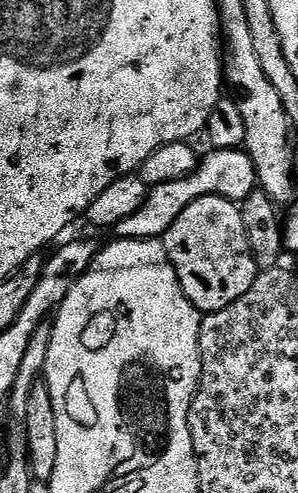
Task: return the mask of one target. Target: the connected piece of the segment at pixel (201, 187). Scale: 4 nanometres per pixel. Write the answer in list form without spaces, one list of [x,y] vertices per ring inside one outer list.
[[[210,149],[209,155],[202,157],[197,163],[197,170],[191,172],[183,180],[172,181],[171,184],[161,184],[152,187],[149,195],[143,200],[143,208],[135,212],[135,216],[127,216],[115,228],[118,239],[133,239],[143,241],[145,239],[160,239],[179,220],[183,208],[203,196],[219,196],[226,198],[229,202],[241,204],[245,198],[251,196],[255,189],[255,175],[253,165],[244,149],[215,150]]]

